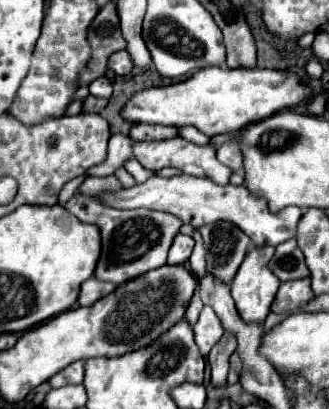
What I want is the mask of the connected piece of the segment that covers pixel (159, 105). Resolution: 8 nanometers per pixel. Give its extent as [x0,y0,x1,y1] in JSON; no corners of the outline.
[122,67,312,137]

